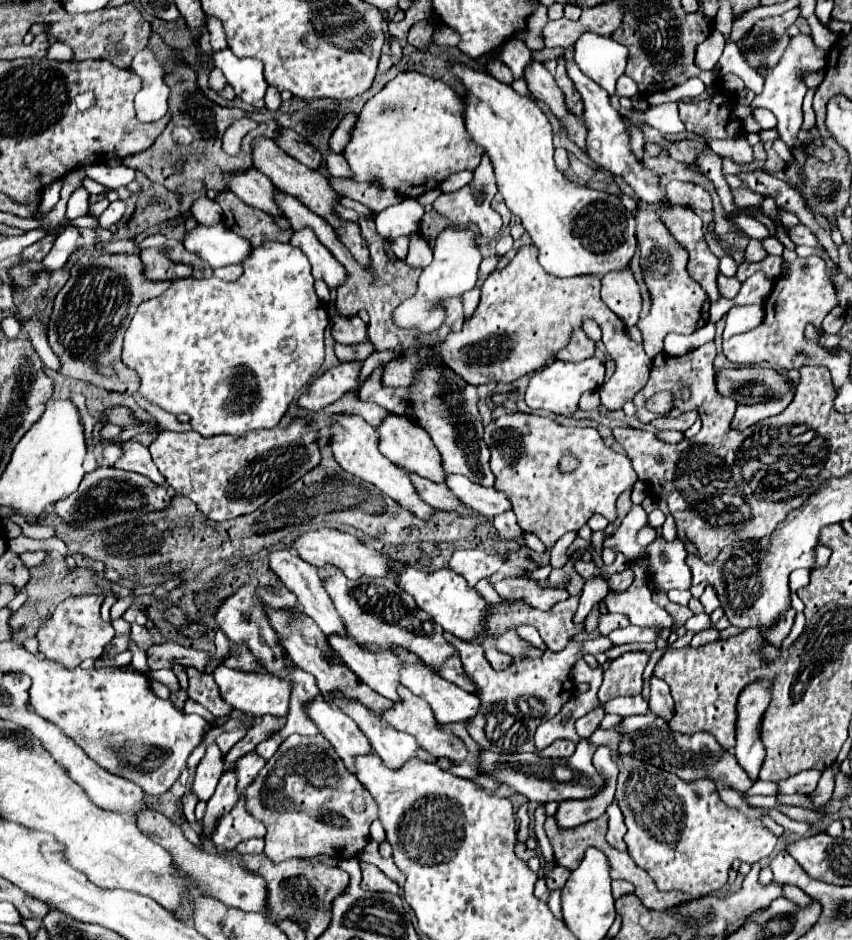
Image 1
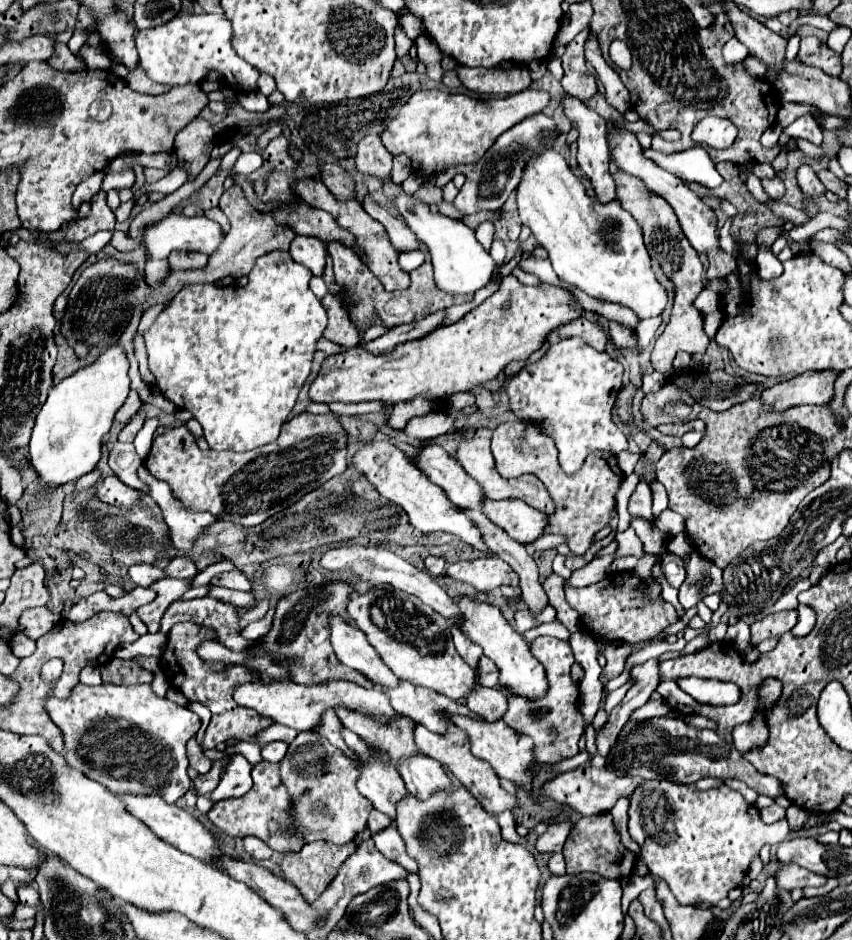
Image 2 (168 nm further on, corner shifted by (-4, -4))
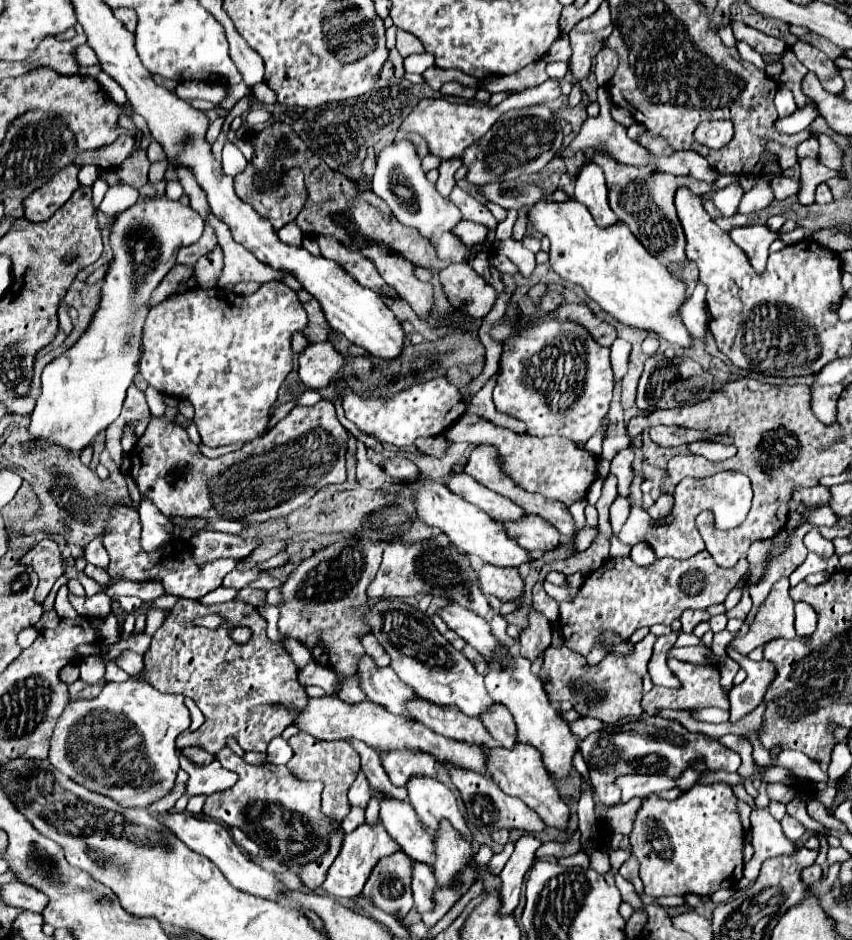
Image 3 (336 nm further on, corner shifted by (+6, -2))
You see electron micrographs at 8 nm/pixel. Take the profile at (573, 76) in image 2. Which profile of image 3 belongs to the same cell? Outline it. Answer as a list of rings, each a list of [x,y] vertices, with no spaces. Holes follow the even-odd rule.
[[[602,2],[598,12],[580,20],[572,32],[570,32],[570,44],[572,44],[572,58],[570,66],[576,76],[576,80],[582,80],[590,72],[592,56],[598,54],[612,34],[612,20],[610,20],[610,8],[608,2]]]

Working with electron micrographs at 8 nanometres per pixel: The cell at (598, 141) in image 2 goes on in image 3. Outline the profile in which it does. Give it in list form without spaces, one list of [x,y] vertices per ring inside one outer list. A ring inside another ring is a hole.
[[[590,160],[584,162],[580,176],[576,178],[574,198],[590,210],[590,214],[594,216],[594,220],[600,228],[606,228],[606,226],[612,226],[618,222],[618,218],[614,216],[614,212],[608,206],[606,182],[604,182],[602,168]]]

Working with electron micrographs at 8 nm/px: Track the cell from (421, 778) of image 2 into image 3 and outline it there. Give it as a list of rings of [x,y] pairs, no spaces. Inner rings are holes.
[[[414,776],[406,788],[410,804],[414,806],[424,826],[438,830],[440,820],[448,820],[460,832],[462,838],[472,842],[472,832],[468,830],[466,820],[458,810],[458,800],[448,786],[444,786],[436,778],[430,780],[426,776]]]

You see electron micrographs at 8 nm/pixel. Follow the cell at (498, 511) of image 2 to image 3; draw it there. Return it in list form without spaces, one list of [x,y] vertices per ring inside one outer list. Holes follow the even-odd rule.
[[[528,514],[526,520],[518,520],[518,524],[504,524],[510,528],[510,536],[518,536],[518,544],[530,552],[550,552],[560,546],[562,534],[552,524],[546,524],[546,520],[540,516]]]

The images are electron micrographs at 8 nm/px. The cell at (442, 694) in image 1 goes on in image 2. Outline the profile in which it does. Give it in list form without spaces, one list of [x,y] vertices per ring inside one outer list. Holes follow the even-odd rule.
[[[452,714],[452,722],[468,734],[470,750],[472,750],[474,756],[486,760],[486,762],[494,768],[494,772],[496,772],[500,778],[508,778],[508,780],[516,782],[518,786],[522,786],[522,788],[530,788],[532,776],[528,776],[526,770],[528,770],[532,764],[536,764],[534,758],[532,758],[532,740],[518,736],[518,734],[516,734],[512,728],[508,728],[502,720],[490,722],[490,720],[482,718],[482,716],[470,718],[470,716]]]

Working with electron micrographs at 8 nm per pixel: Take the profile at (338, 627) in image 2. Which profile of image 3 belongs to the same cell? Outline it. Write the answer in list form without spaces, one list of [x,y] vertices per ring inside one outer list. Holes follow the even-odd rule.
[[[364,656],[358,662],[356,674],[360,678],[360,686],[366,692],[368,700],[372,700],[376,704],[382,704],[384,708],[388,708],[396,716],[402,716],[406,720],[416,720],[406,710],[406,704],[410,700],[416,700],[418,694],[414,692],[414,688],[410,688],[408,684],[404,684],[394,674],[394,670],[390,666],[376,668],[376,664],[370,662],[370,656]]]

